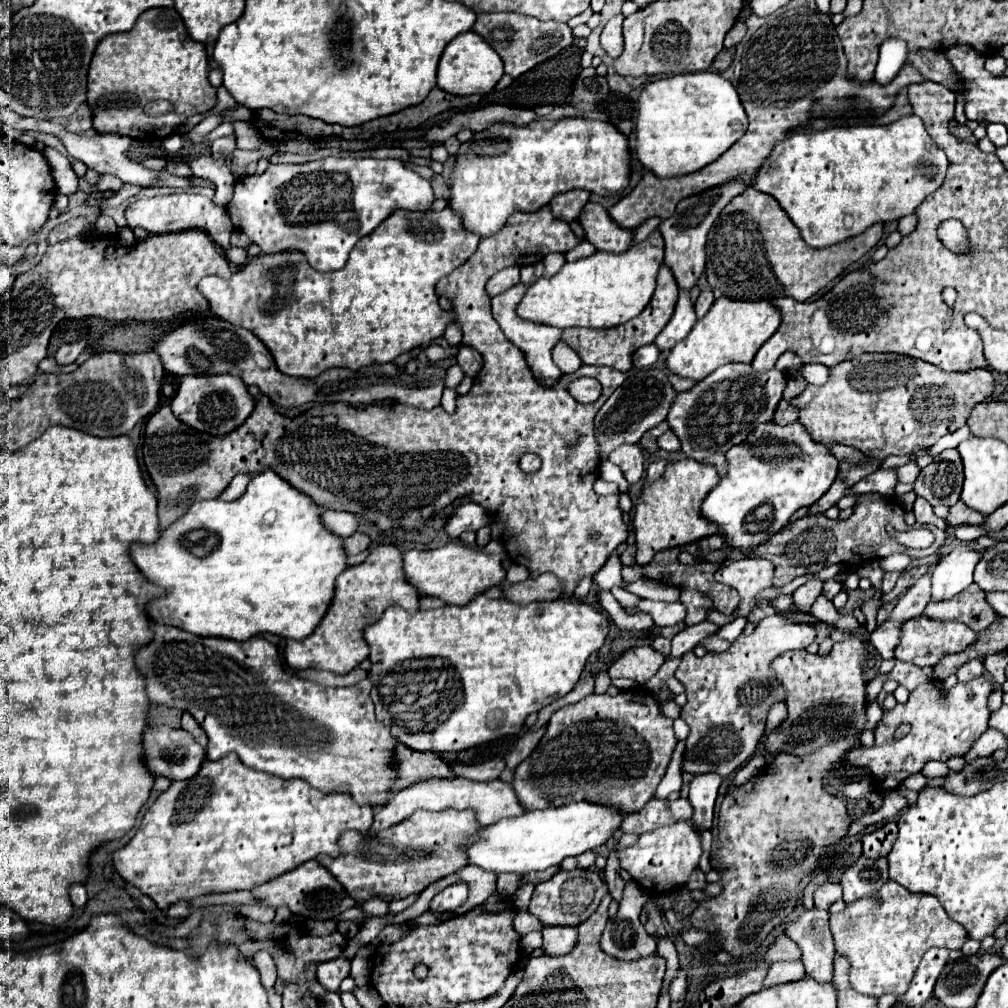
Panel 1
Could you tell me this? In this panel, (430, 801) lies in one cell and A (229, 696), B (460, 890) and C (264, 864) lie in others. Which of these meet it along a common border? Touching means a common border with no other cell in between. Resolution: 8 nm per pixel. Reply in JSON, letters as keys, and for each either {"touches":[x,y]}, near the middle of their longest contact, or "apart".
{"A":{"touches":[384,803]},"B":"apart","C":{"touches":[372,819]}}

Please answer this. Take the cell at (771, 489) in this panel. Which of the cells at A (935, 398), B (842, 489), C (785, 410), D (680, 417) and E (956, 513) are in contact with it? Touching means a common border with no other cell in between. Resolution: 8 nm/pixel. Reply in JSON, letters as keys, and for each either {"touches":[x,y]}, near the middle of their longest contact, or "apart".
{"A":{"touches":[811,435]},"B":{"touches":[823,494]},"C":{"touches":[784,424]},"D":{"touches":[747,435]},"E":"apart"}

